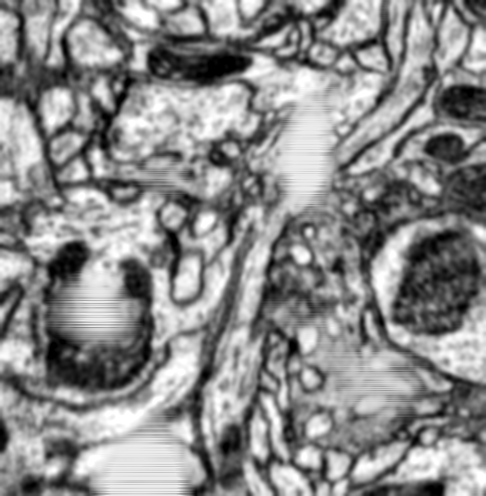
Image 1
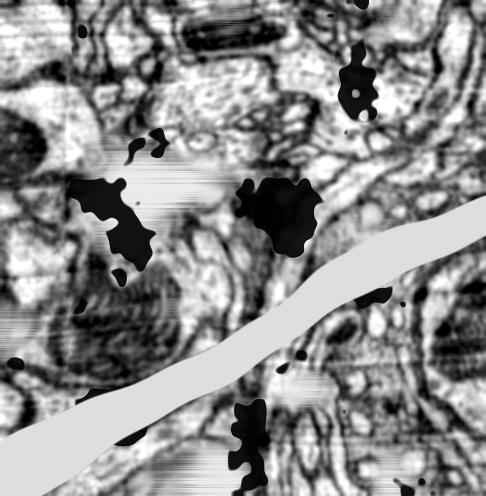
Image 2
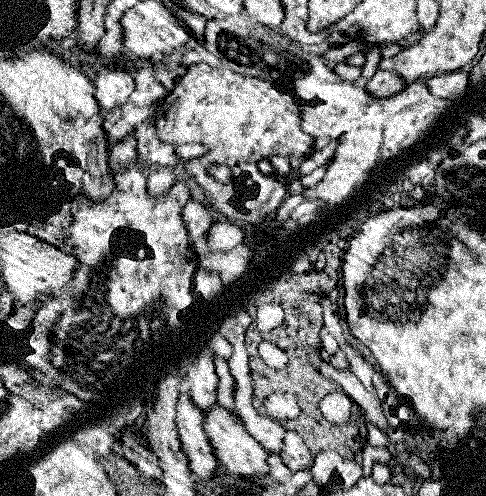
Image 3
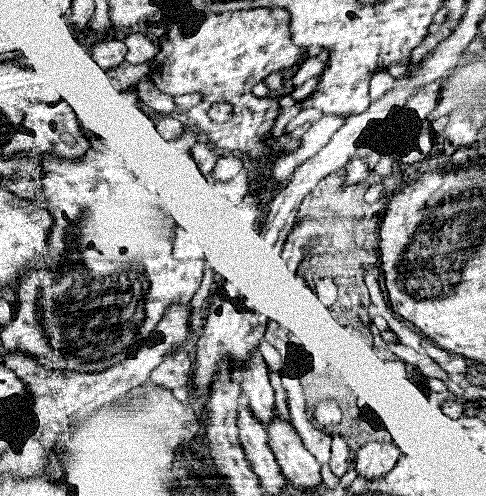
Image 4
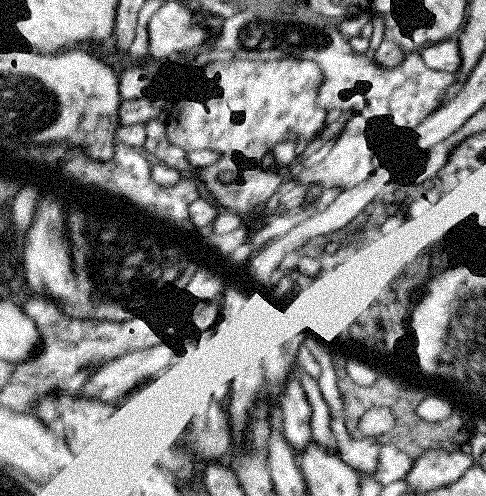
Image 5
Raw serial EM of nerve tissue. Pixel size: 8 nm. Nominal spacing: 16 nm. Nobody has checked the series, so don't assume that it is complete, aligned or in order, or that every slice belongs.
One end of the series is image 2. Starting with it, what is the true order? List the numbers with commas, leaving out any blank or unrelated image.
2, 4, 3, 5, 1

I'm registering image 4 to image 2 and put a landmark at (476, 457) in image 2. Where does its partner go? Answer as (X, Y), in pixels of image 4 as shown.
(453, 369)

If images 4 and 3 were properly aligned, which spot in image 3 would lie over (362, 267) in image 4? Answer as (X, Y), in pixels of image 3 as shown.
(319, 289)

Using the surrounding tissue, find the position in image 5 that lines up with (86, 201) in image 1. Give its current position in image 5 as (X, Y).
(128, 165)

